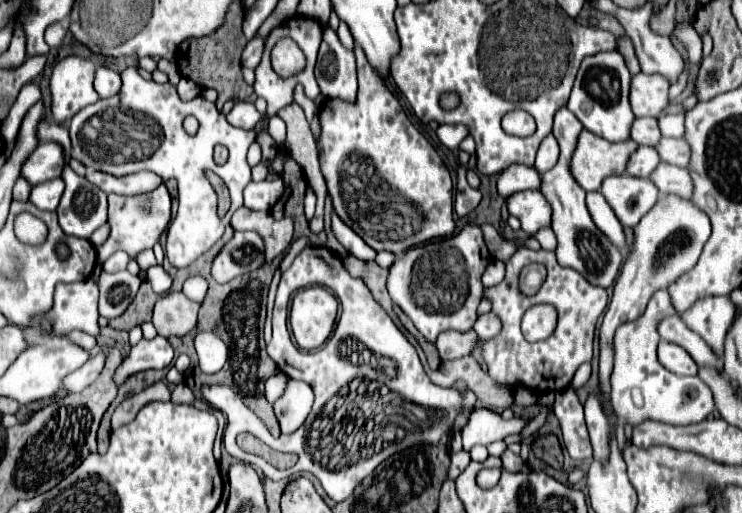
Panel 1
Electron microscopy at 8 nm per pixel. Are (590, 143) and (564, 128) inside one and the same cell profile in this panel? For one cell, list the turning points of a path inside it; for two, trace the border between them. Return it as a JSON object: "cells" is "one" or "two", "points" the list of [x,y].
{"cells":"two","points":[[584,129],[579,136],[577,149],[571,158],[571,172],[574,179],[582,186],[582,189],[586,190],[586,193]]}

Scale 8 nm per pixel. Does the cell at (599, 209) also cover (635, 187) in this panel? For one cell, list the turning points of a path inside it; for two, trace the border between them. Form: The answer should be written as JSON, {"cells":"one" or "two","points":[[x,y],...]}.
{"cells":"two","points":[[601,191],[601,194],[603,194],[625,229]]}

